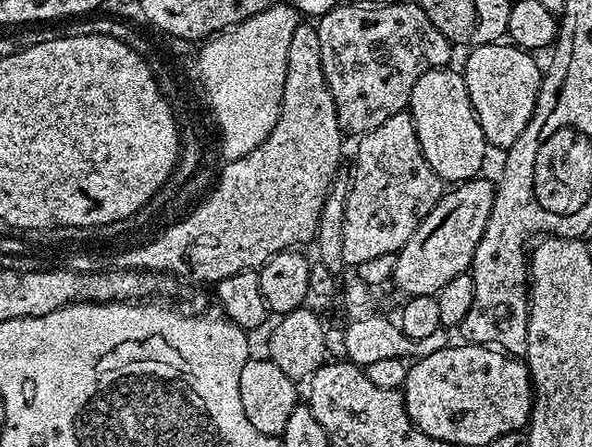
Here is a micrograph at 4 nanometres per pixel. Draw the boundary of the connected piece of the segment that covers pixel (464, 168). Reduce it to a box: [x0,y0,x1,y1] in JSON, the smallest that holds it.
[407,66,487,185]

